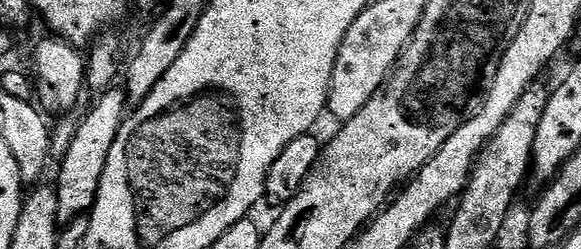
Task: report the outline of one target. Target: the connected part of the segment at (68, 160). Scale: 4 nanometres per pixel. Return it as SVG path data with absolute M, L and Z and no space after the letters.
M110 88L100 95L101 98L89 110L85 119L77 122L77 131L67 148L65 157L60 159L61 171L57 174L55 185L59 200L58 223L68 224L81 215L88 215L93 209L99 184L103 180L103 168L107 168L107 156L111 156L111 144L119 136L119 128L127 117L127 99L121 88Z

